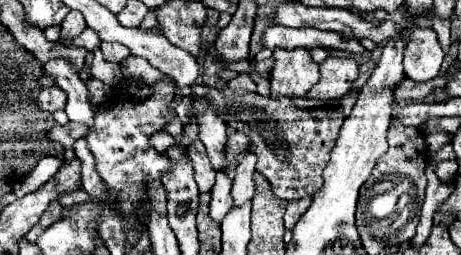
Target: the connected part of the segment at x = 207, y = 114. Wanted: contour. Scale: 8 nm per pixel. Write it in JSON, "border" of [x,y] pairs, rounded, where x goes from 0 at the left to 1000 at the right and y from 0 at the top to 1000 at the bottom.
{"border":[[[423,392],[423,408],[427,408],[427,447],[432,447],[432,486],[436,486],[432,549],[449,580],[449,612],[458,627],[462,667],[484,675],[488,667],[488,557],[492,557],[488,510],[492,494],[479,486],[471,455],[462,455],[462,431],[440,392]]]}

